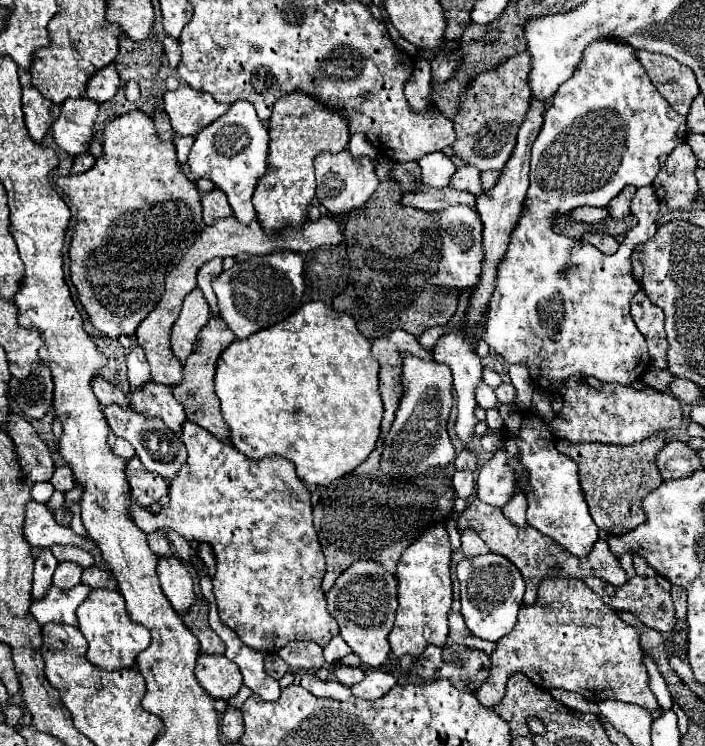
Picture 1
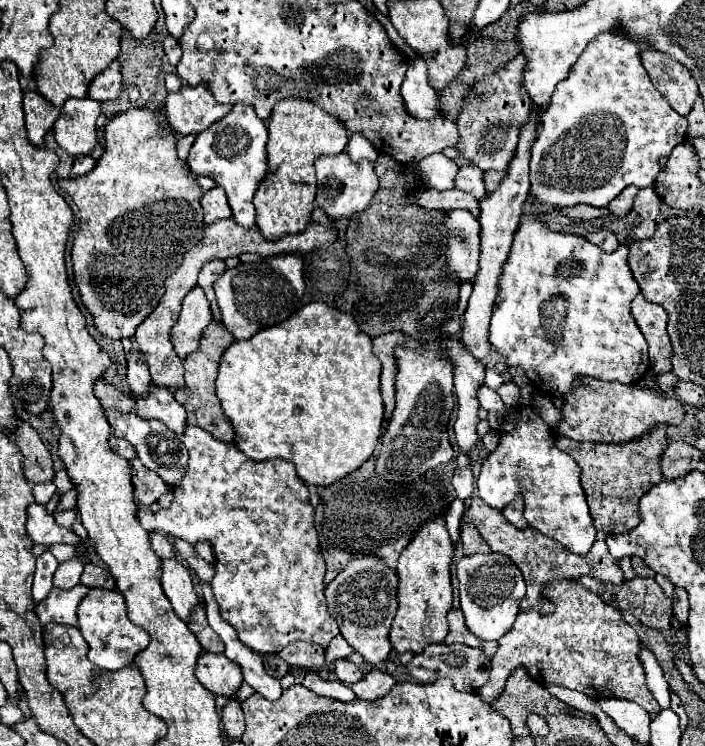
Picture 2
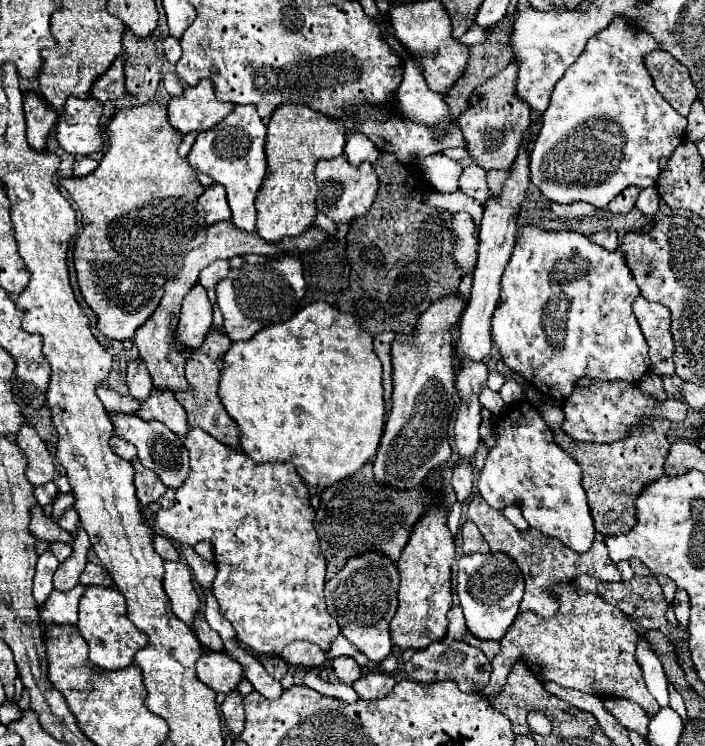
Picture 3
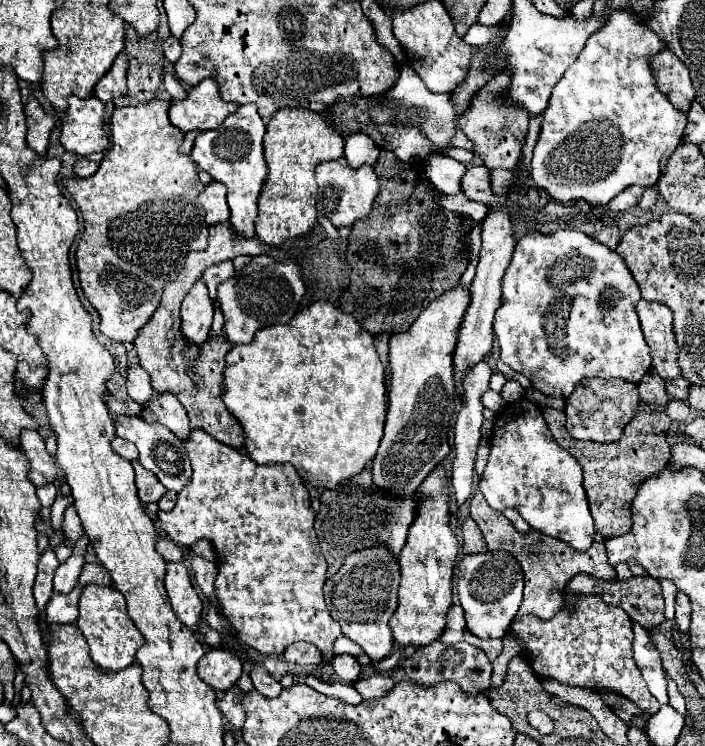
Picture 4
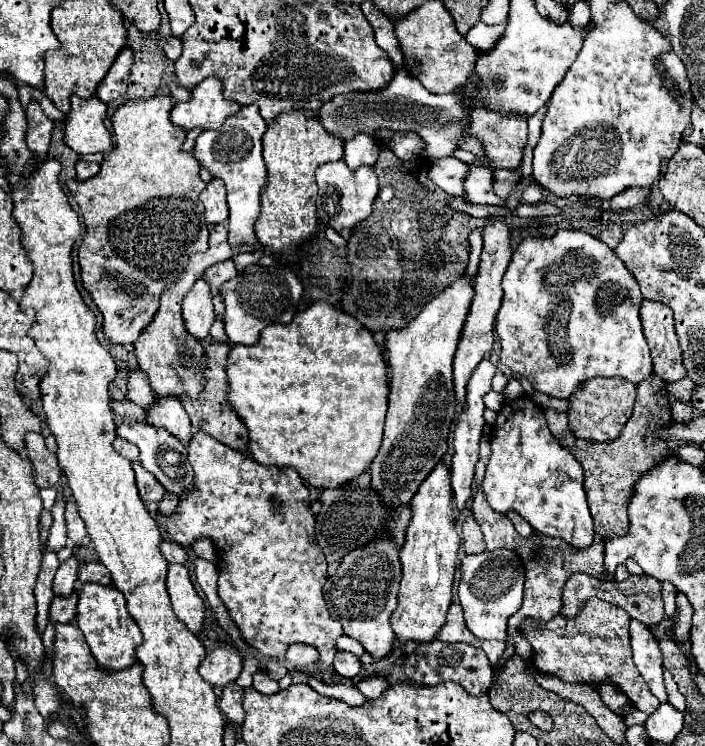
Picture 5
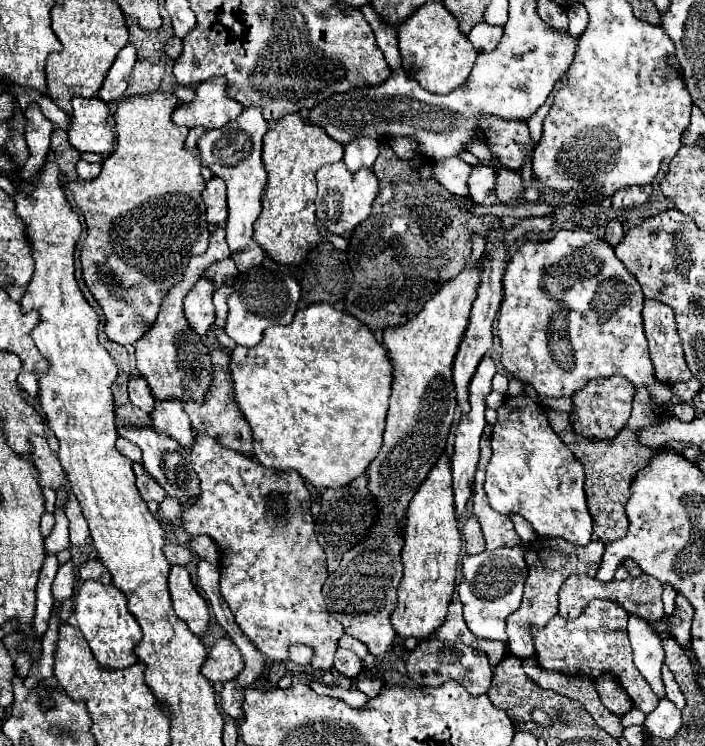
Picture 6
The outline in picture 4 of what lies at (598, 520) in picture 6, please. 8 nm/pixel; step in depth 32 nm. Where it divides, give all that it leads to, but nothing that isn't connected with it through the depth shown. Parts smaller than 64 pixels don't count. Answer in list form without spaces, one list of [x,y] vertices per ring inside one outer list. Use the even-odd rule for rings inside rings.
[[[648,372],[638,382],[638,390],[642,400],[646,402],[640,410],[640,416],[628,424],[624,430],[624,436],[618,442],[610,444],[598,444],[598,442],[584,442],[584,440],[572,440],[568,432],[564,432],[564,412],[554,408],[544,408],[544,420],[554,434],[554,440],[560,444],[560,448],[568,450],[578,464],[584,470],[584,490],[588,496],[590,512],[596,524],[596,532],[604,538],[628,534],[632,528],[632,500],[638,492],[638,486],[646,480],[656,476],[668,462],[670,444],[666,440],[666,430],[670,428],[672,420],[664,416],[664,402],[668,400],[668,394],[664,392],[664,380],[658,378],[654,372]]]

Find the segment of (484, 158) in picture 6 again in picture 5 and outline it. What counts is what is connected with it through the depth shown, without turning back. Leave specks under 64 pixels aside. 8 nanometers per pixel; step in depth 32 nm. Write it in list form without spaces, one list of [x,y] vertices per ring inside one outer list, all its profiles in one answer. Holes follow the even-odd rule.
[[[460,136],[458,138],[460,142],[458,142],[458,146],[462,148],[462,150],[466,150],[468,152],[471,152],[479,159],[484,159],[484,150],[482,150],[481,144],[475,139],[470,136]]]

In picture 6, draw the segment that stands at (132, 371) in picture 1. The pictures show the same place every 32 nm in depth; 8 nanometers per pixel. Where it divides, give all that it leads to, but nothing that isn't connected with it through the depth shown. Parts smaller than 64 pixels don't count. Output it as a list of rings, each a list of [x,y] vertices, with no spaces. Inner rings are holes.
[[[132,376],[128,380],[128,396],[130,396],[130,402],[136,404],[138,408],[144,408],[144,412],[152,412],[154,396],[150,392],[150,386],[148,386],[146,378]]]

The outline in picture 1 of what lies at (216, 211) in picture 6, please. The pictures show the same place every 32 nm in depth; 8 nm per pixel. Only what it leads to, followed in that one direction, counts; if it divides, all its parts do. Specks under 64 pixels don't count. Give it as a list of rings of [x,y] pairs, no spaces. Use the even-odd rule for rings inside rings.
[[[214,188],[212,192],[208,192],[208,194],[202,196],[202,216],[204,216],[204,224],[212,224],[214,220],[232,216],[232,214],[234,212],[232,212],[226,196],[218,188]]]

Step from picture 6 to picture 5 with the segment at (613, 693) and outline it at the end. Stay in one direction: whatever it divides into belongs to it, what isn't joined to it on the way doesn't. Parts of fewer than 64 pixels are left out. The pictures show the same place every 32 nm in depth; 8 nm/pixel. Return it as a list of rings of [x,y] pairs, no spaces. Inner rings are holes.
[[[598,688],[598,692],[600,692],[604,704],[616,714],[620,714],[620,708],[626,708],[626,704],[628,704],[628,698],[624,694],[616,692],[616,688]]]

